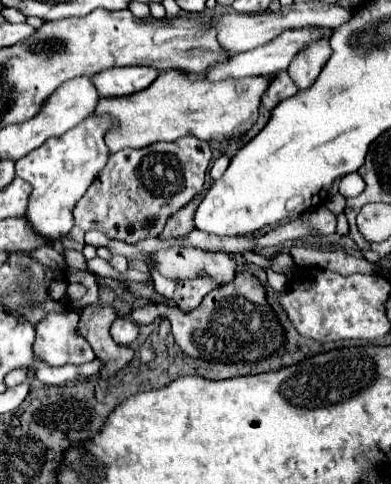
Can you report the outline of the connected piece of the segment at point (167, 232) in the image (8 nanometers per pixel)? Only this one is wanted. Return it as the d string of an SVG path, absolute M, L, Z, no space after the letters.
M200 197L190 201L190 205L186 209L180 209L178 213L174 213L174 217L170 217L164 231L158 235L158 239L184 239L194 229L192 217L194 217L198 203L200 203Z

